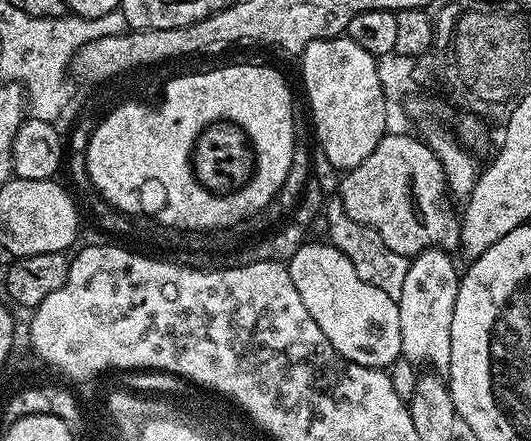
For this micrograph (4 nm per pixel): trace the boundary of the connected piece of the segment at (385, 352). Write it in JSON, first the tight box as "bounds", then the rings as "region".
{"bounds":[287,244,402,370],"region":[[[304,244],[287,262],[290,279],[294,279],[294,287],[298,287],[298,295],[302,295],[306,311],[310,311],[314,323],[322,327],[322,335],[330,339],[334,351],[341,353],[347,361],[362,367],[387,370],[402,357],[402,327],[398,323],[397,298],[366,283],[366,279],[354,271],[354,263],[350,263],[336,245],[312,244]]]}

